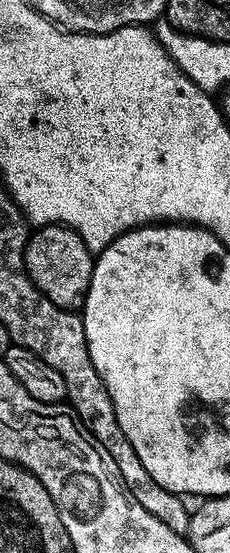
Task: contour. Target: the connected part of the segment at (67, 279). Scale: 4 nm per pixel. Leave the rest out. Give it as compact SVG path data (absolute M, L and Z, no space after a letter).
M46 224L37 227L29 235L24 251L24 265L34 286L54 306L69 310L80 310L90 290L90 278L94 254L82 242L82 238L72 228L64 224Z

